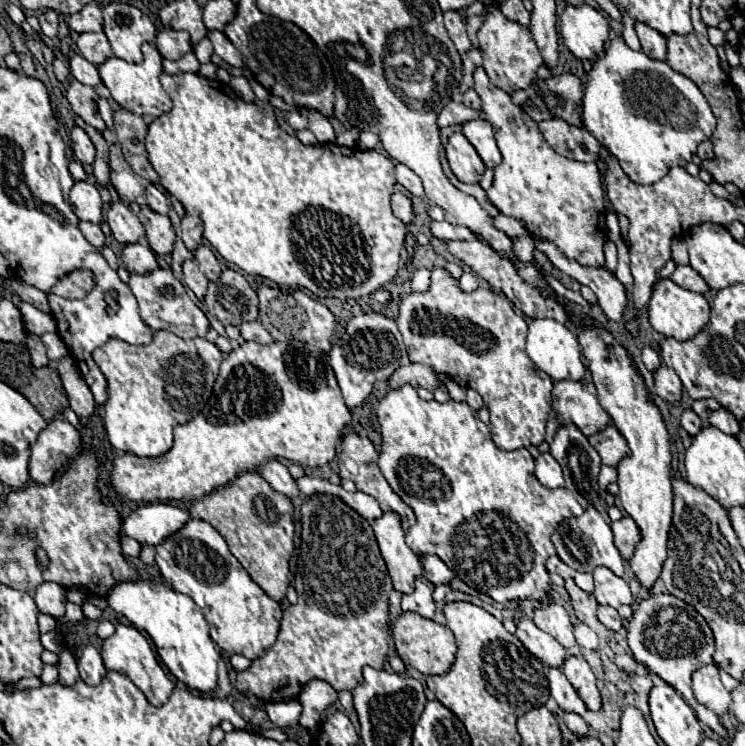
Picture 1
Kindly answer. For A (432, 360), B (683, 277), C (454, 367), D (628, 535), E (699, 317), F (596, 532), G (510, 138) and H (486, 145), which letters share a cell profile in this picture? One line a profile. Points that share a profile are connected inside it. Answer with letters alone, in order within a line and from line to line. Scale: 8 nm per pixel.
A C
B
D
E
F
G
H

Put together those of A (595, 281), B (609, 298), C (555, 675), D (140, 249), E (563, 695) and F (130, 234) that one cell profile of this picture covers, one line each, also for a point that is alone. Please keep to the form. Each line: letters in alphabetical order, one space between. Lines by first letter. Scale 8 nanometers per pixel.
A B
C E
D
F

